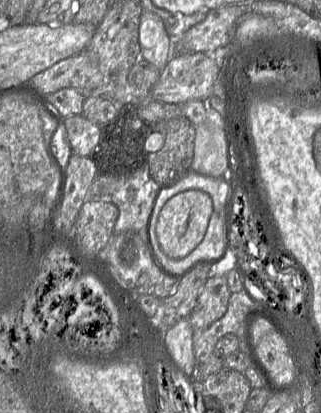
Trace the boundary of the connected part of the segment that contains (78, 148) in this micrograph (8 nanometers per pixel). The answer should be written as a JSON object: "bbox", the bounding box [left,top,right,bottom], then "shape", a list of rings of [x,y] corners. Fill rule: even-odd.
{"bbox":[63,115,102,157],"shape":[[[83,115],[69,116],[63,119],[63,124],[73,154],[89,157],[96,152],[102,133],[101,126],[92,123]]]}

